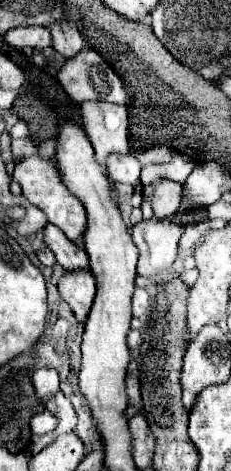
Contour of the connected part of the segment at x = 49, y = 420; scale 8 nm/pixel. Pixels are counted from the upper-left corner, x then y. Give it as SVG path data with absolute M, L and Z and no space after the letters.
M41 411L41 413L37 413L33 419L31 419L31 431L35 433L35 435L43 435L43 433L49 433L49 431L53 431L55 429L55 425L57 425L57 419L55 419L55 415L51 413L51 411Z

